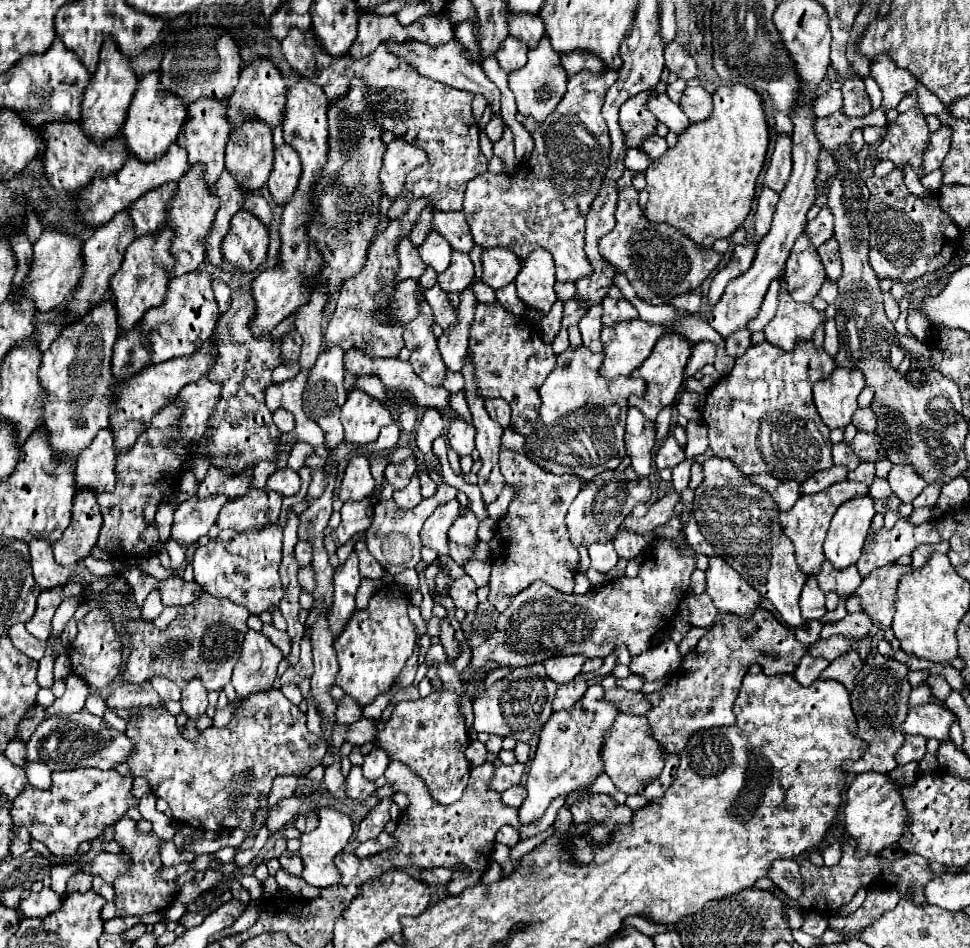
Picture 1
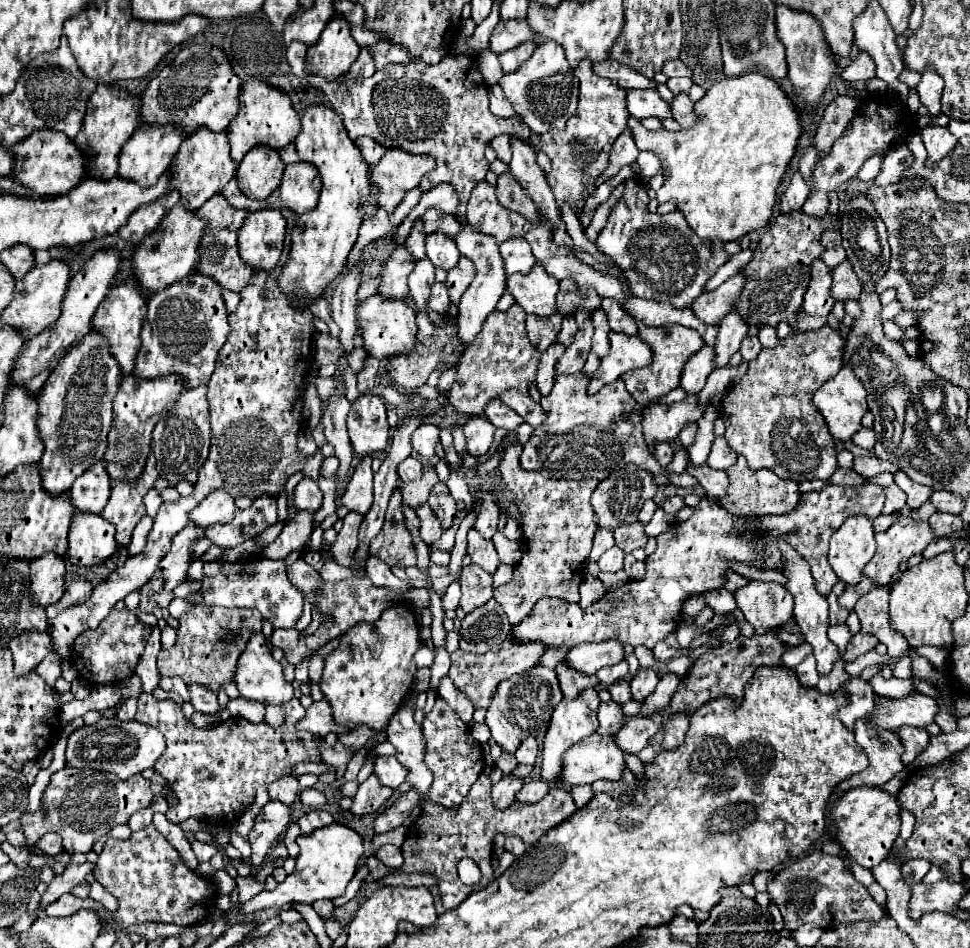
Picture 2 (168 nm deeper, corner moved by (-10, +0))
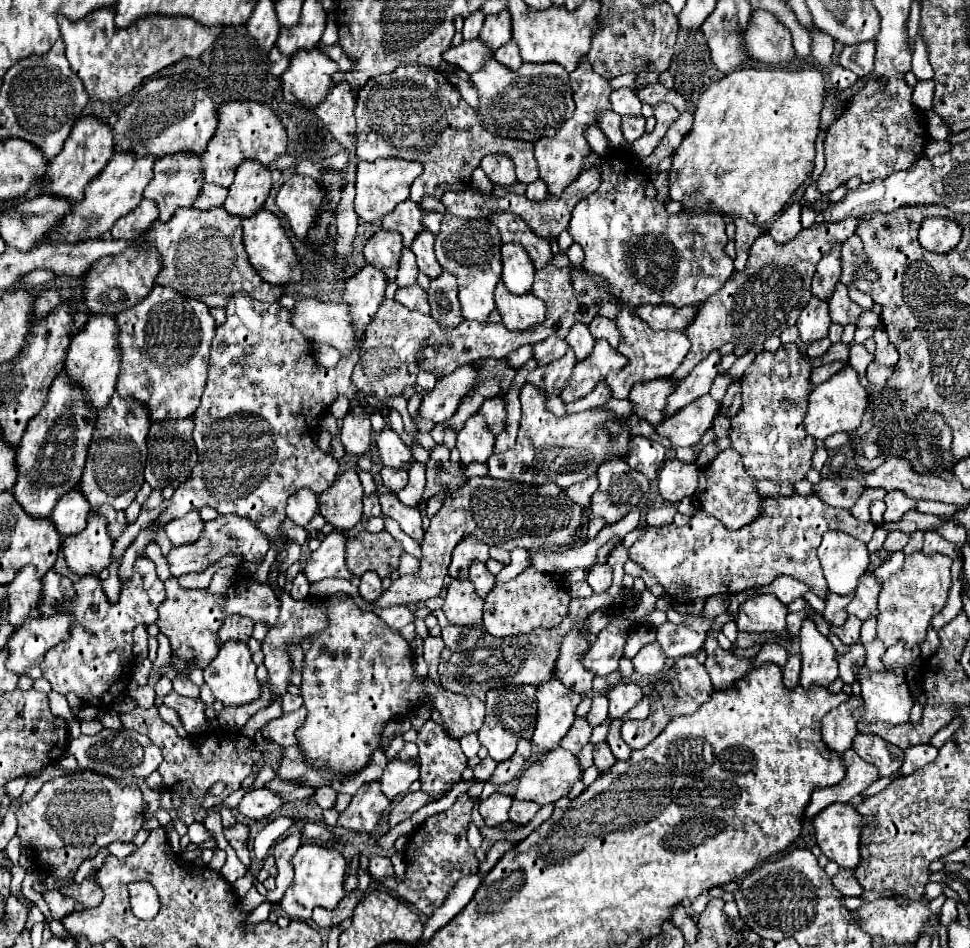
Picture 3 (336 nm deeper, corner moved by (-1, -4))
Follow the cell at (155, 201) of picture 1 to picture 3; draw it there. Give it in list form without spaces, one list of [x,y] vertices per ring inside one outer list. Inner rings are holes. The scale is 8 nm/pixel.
[[[143,200],[135,210],[131,210],[129,214],[121,216],[111,230],[107,230],[105,234],[101,234],[101,238],[105,240],[127,240],[127,242],[135,242],[137,238],[141,238],[141,234],[147,234],[149,228],[153,226],[153,222],[157,220],[157,204],[151,200]]]

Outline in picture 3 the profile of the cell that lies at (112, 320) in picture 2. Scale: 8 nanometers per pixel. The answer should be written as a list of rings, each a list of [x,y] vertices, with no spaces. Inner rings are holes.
[[[89,314],[87,324],[71,340],[65,366],[69,368],[69,376],[75,382],[85,382],[85,388],[89,390],[89,402],[93,402],[97,410],[105,408],[115,392],[115,382],[121,368],[121,350],[117,342],[115,318],[107,314]]]

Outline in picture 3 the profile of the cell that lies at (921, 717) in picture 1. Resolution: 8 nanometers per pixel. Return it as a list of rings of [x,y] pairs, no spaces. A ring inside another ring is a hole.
[[[867,666],[857,668],[857,676],[861,682],[861,698],[863,706],[859,706],[853,714],[857,722],[889,722],[903,724],[909,722],[909,714],[913,708],[913,696],[905,682],[905,672],[901,668],[887,668],[887,672],[871,672]]]

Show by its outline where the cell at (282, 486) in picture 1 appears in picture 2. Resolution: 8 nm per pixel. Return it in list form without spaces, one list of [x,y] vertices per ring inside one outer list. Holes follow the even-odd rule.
[[[304,478],[298,482],[298,486],[294,488],[294,498],[296,498],[298,510],[318,512],[322,506],[322,490],[310,478]]]

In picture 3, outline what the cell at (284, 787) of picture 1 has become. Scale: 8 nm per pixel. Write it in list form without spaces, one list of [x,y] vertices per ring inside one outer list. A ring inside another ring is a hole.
[[[257,788],[253,792],[247,792],[237,808],[243,816],[249,816],[253,820],[261,820],[261,818],[273,814],[275,810],[279,810],[283,804],[285,802],[277,796],[277,792],[267,790],[267,788]]]

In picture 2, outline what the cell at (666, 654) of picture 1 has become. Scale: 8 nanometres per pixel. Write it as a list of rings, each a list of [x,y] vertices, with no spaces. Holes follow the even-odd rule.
[[[648,668],[648,670],[638,670],[638,674],[630,680],[632,700],[636,700],[636,702],[646,700],[646,696],[654,692],[656,684],[658,684],[658,674],[656,674],[656,670],[652,670],[652,668]]]

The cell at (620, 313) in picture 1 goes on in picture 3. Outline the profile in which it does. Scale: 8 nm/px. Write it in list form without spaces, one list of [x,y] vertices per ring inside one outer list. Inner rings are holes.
[[[603,316],[593,318],[593,322],[589,324],[589,330],[595,338],[605,338],[613,348],[617,348],[619,340],[621,340],[621,334],[619,334],[615,322],[609,318],[603,318]]]

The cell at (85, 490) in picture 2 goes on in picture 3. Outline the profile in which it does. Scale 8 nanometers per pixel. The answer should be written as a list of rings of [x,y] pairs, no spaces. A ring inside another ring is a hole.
[[[75,488],[59,498],[59,502],[53,508],[49,518],[55,524],[55,528],[59,530],[59,534],[65,538],[65,536],[77,534],[85,528],[89,512],[91,512],[91,506],[89,506],[85,494],[79,488]]]

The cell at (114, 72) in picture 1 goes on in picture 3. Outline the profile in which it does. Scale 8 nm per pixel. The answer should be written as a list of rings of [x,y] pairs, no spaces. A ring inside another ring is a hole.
[[[81,116],[63,150],[49,162],[49,168],[45,172],[45,178],[49,180],[45,192],[49,194],[55,194],[55,196],[63,196],[63,198],[69,198],[71,202],[77,202],[83,198],[85,194],[85,186],[107,166],[109,158],[113,156],[113,128],[107,126],[105,120],[97,118],[97,116]]]

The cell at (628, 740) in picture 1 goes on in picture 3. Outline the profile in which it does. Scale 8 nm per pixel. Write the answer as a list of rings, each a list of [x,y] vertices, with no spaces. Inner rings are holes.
[[[565,748],[553,750],[553,754],[541,754],[531,762],[519,780],[515,798],[535,800],[539,804],[551,804],[569,794],[569,788],[581,780],[583,768],[575,754]]]

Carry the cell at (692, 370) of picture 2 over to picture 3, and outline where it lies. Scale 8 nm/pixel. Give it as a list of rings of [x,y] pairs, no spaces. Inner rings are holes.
[[[657,378],[653,382],[633,386],[633,394],[629,394],[629,400],[635,404],[635,414],[655,426],[657,422],[661,422],[661,418],[665,418],[667,398],[675,388],[677,382],[673,378]]]

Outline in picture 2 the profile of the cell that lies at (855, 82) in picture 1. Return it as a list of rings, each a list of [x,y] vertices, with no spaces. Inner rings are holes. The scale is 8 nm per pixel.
[[[860,52],[848,68],[844,68],[842,76],[850,82],[856,82],[856,80],[868,80],[868,78],[874,78],[876,76],[876,66],[874,66],[874,60],[866,54],[866,52]]]

